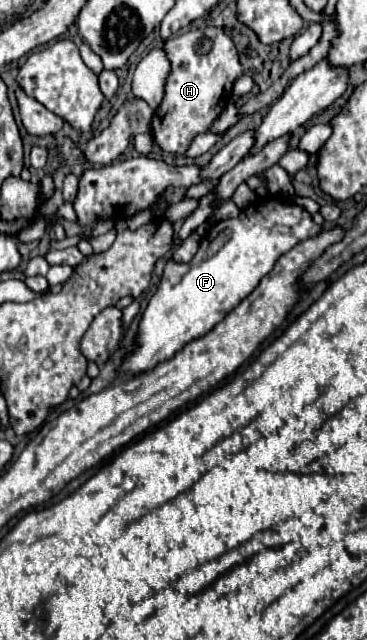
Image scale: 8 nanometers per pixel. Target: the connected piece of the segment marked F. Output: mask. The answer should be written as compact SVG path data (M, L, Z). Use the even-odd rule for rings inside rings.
M276 198L260 206L248 206L236 218L216 222L200 240L200 248L188 264L168 260L160 284L138 324L136 348L124 356L118 376L124 378L152 370L158 362L170 360L180 352L184 344L202 338L258 286L284 252L318 232L320 226L312 222L304 208Z

